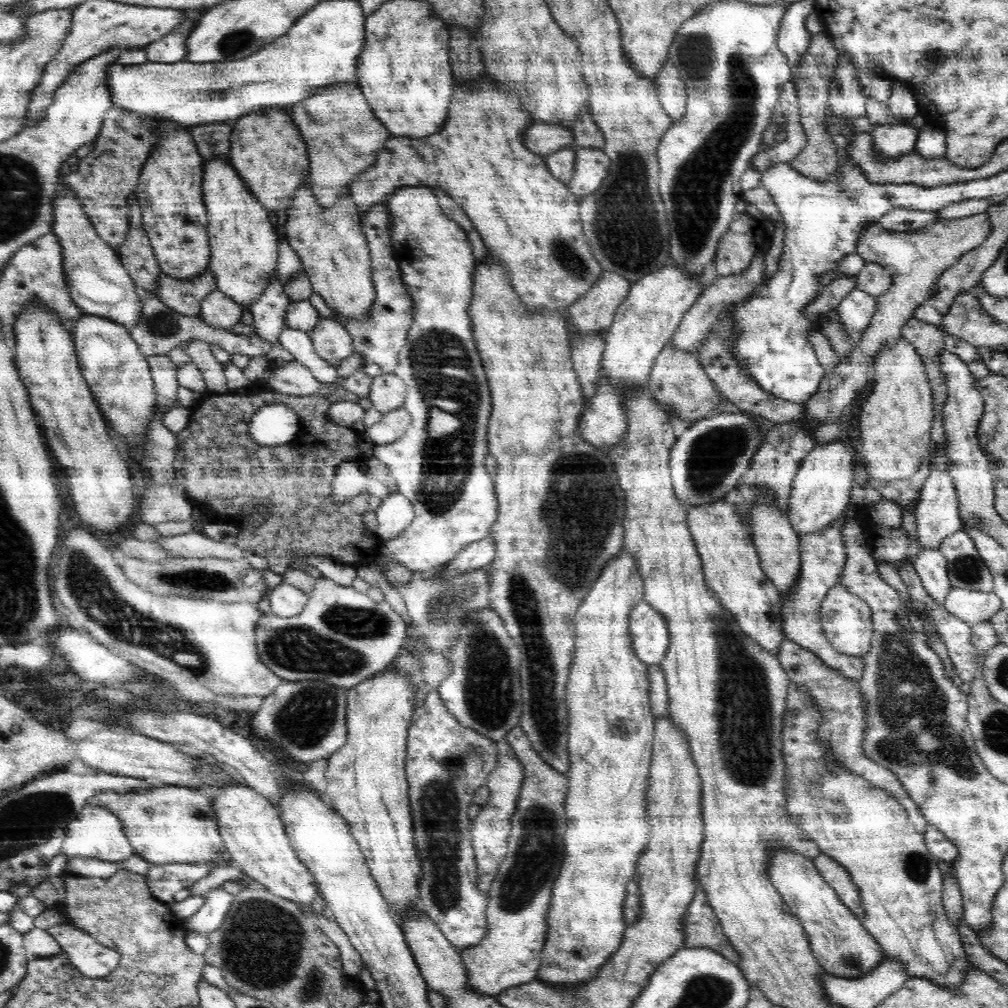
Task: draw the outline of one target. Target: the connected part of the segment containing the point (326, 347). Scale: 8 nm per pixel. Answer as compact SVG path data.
M322 313L320 317L318 326L308 334L318 356L337 366L338 362L347 359L355 351L354 342L342 322L332 316L324 317Z

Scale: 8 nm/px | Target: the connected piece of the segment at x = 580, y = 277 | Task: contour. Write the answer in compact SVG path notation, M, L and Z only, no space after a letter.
M484 74L475 83L456 83L446 120L439 131L416 140L409 140L408 136L390 136L374 164L351 180L351 197L360 216L364 216L374 204L384 203L398 188L442 188L466 212L474 230L480 233L488 256L499 258L510 271L510 285L520 295L526 309L533 313L548 308L563 314L596 284L603 269L584 237L579 200L566 183L550 173L544 156L522 144L524 129L534 123L530 113L520 105L518 95L514 91L500 91L496 79Z

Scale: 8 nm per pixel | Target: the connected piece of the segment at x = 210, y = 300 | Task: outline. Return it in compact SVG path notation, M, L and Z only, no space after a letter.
M217 288L201 302L199 318L217 330L236 326L242 318L242 307Z

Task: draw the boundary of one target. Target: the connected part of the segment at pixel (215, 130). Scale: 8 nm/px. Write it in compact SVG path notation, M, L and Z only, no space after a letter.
M216 121L192 125L189 129L203 163L212 160L212 157L228 158L233 123Z

